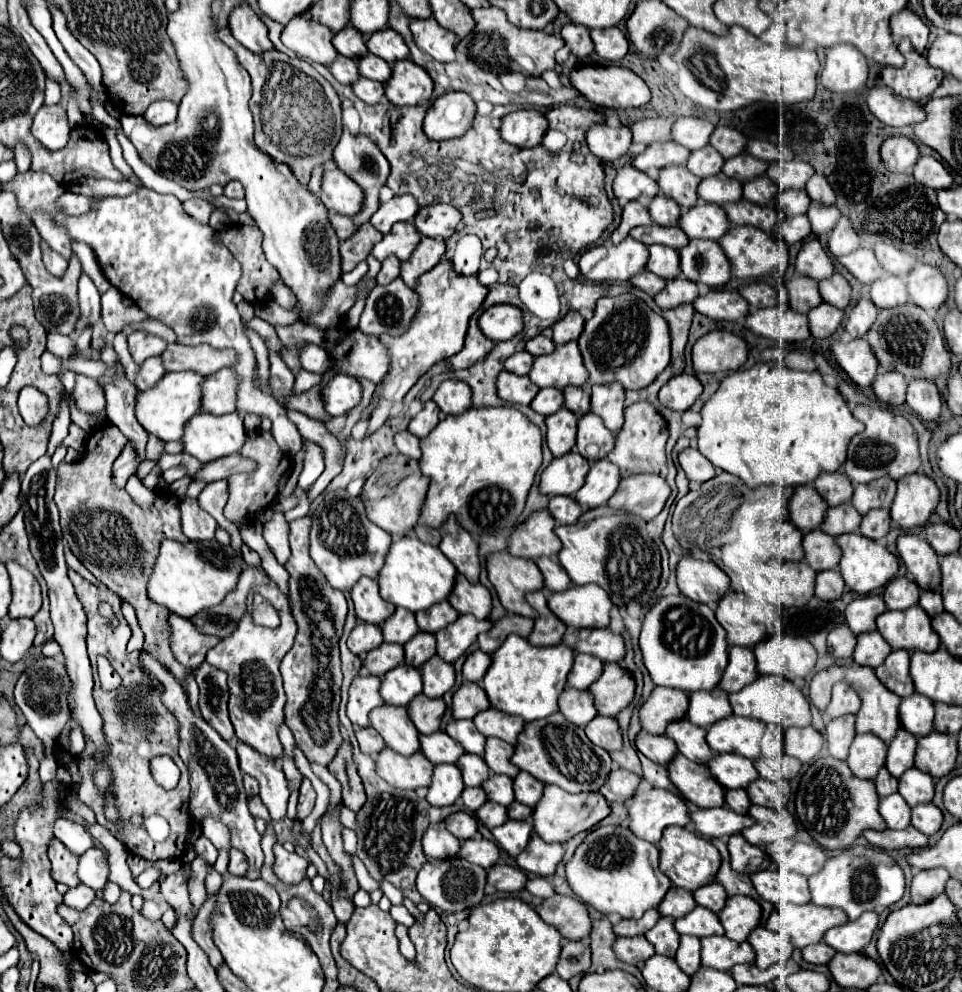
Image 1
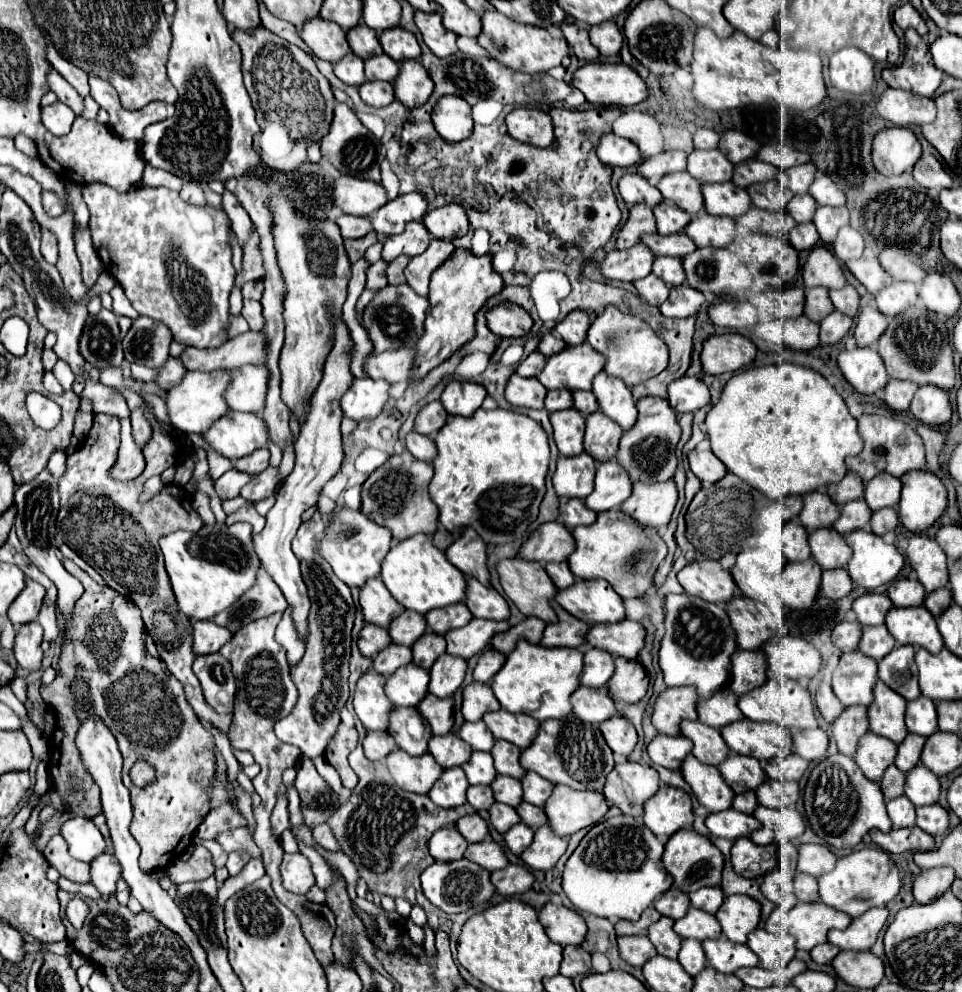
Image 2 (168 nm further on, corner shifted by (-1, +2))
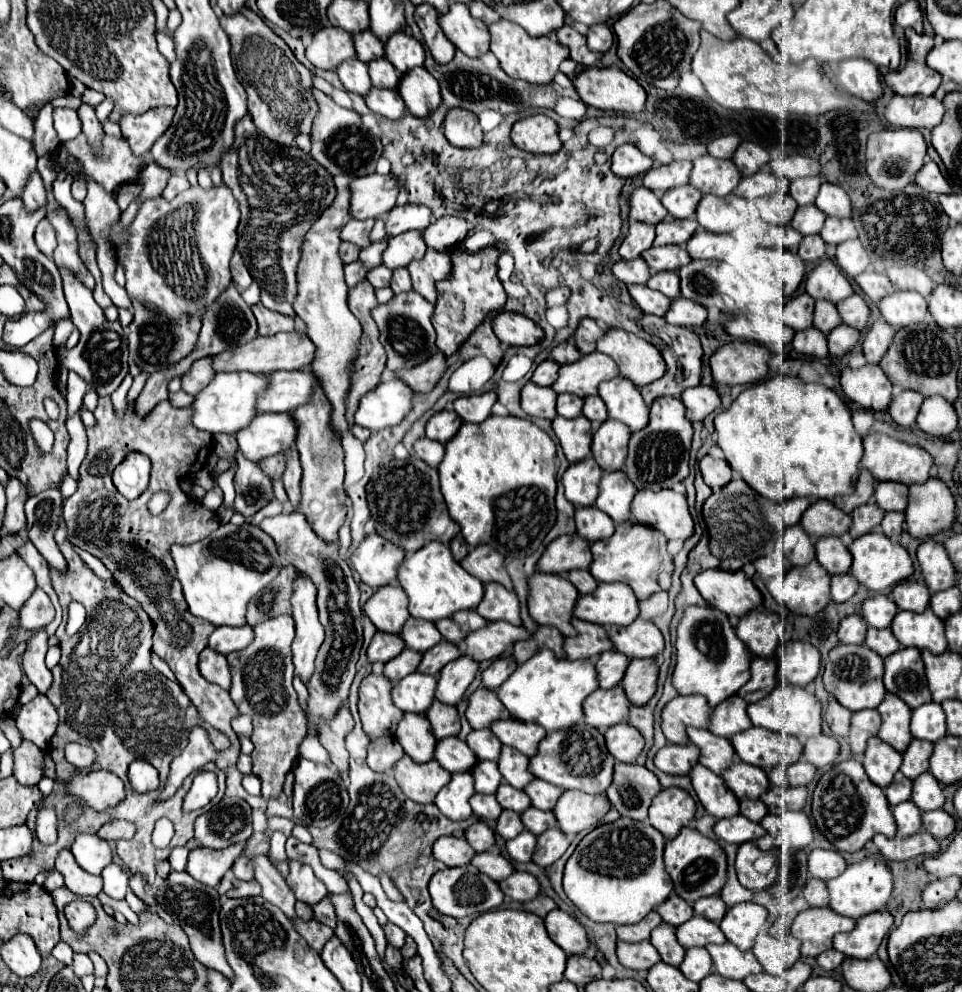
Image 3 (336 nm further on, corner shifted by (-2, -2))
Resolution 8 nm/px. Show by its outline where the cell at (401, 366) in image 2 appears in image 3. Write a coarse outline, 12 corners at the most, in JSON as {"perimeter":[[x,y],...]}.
{"perimeter":[[445,355],[395,375],[415,393],[429,393],[447,369]]}

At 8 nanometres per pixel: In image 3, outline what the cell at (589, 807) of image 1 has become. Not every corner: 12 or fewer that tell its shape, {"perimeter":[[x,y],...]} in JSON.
{"perimeter":[[563,791],[553,809],[559,829],[595,829],[611,809],[605,795]]}

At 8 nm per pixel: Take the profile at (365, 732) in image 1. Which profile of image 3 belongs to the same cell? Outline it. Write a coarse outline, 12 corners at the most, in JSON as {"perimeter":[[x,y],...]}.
{"perimeter":[[395,737],[369,743],[367,763],[387,773],[403,755]]}

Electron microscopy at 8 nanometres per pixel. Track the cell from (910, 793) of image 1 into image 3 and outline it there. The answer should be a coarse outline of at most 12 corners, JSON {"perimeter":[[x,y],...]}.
{"perimeter":[[933,775],[913,781],[911,801],[921,811],[943,807],[943,789]]}

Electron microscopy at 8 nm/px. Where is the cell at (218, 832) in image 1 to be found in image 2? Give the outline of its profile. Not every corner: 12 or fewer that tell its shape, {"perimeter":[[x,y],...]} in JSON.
{"perimeter":[[246,827],[224,831],[216,841],[226,853],[248,851],[262,855]]}

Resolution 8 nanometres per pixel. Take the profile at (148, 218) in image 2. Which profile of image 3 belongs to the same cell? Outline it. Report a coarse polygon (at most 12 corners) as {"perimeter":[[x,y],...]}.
{"perimeter":[[229,187],[111,227],[133,301],[201,317],[233,283]]}

